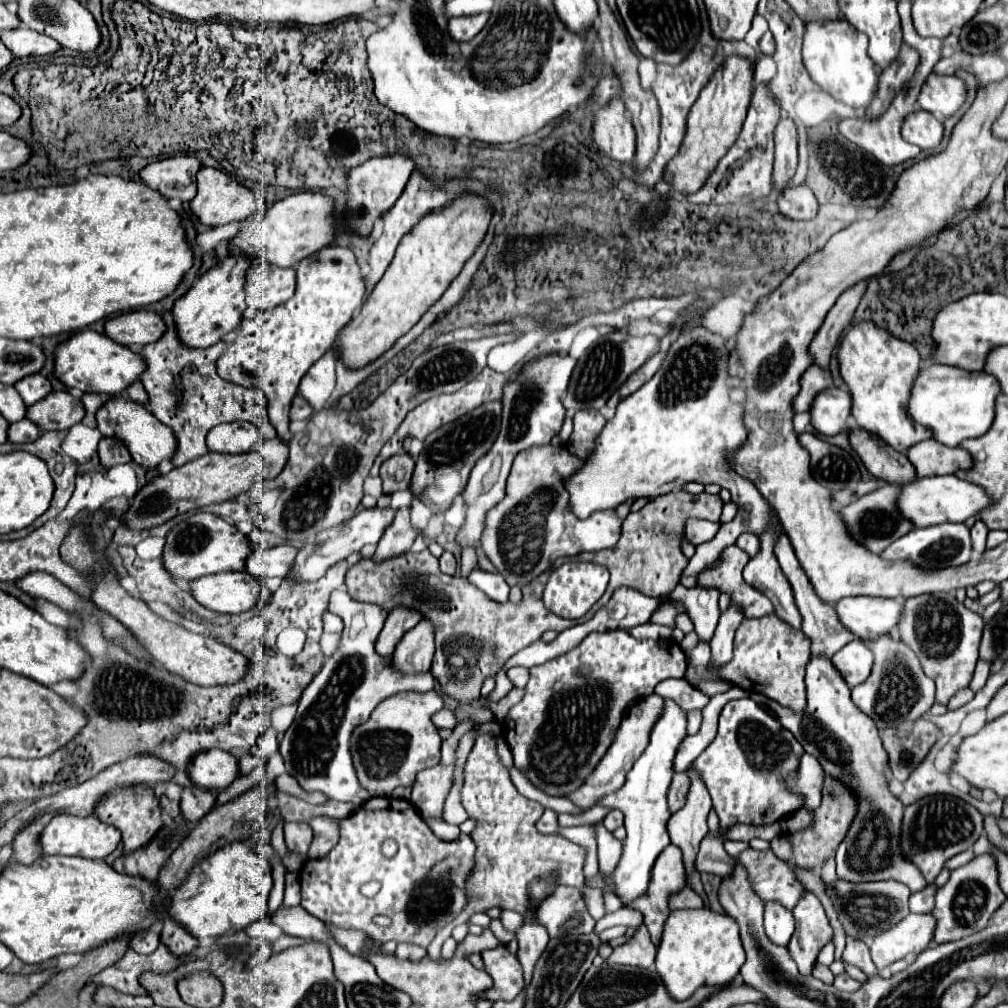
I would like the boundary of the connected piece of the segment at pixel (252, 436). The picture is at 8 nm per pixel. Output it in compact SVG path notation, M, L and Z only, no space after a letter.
M221 424L215 426L207 436L207 446L213 452L221 454L243 454L251 452L253 446L257 446L263 440L261 432L253 428L253 424Z

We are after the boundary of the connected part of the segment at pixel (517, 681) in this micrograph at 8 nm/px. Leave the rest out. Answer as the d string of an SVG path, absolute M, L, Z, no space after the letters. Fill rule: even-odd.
M521 666L511 668L511 670L507 670L507 678L513 682L515 688L523 688L527 684L527 680L529 680L529 670L521 668Z

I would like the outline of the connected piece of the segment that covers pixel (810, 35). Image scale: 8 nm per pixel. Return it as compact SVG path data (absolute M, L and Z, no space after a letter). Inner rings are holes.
M847 20L807 24L803 38L803 64L811 80L821 90L853 110L865 110L877 96L879 74L875 72L875 64L867 54L865 34L857 32Z

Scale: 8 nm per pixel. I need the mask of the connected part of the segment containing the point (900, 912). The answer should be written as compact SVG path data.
M885 880L885 882L863 882L863 884L849 884L849 882L837 882L837 898L835 894L827 888L827 894L837 908L839 920L845 928L845 934L851 938L859 940L871 940L879 932L891 928L899 920L903 920L909 914L907 908L907 898L909 898L909 888L901 882L895 880Z

